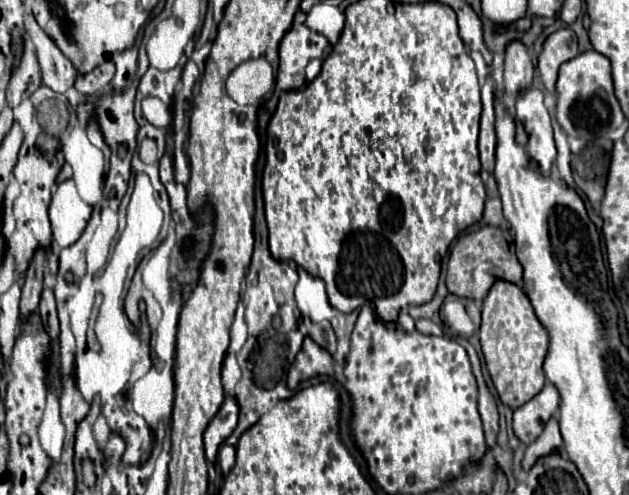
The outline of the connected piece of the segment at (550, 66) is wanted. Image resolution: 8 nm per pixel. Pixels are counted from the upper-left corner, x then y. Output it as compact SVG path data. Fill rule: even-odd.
M568 27L552 33L544 41L544 49L538 59L538 71L540 71L540 79L542 79L548 93L556 93L560 65L578 57L578 55L580 55L580 51L578 51L576 35Z

